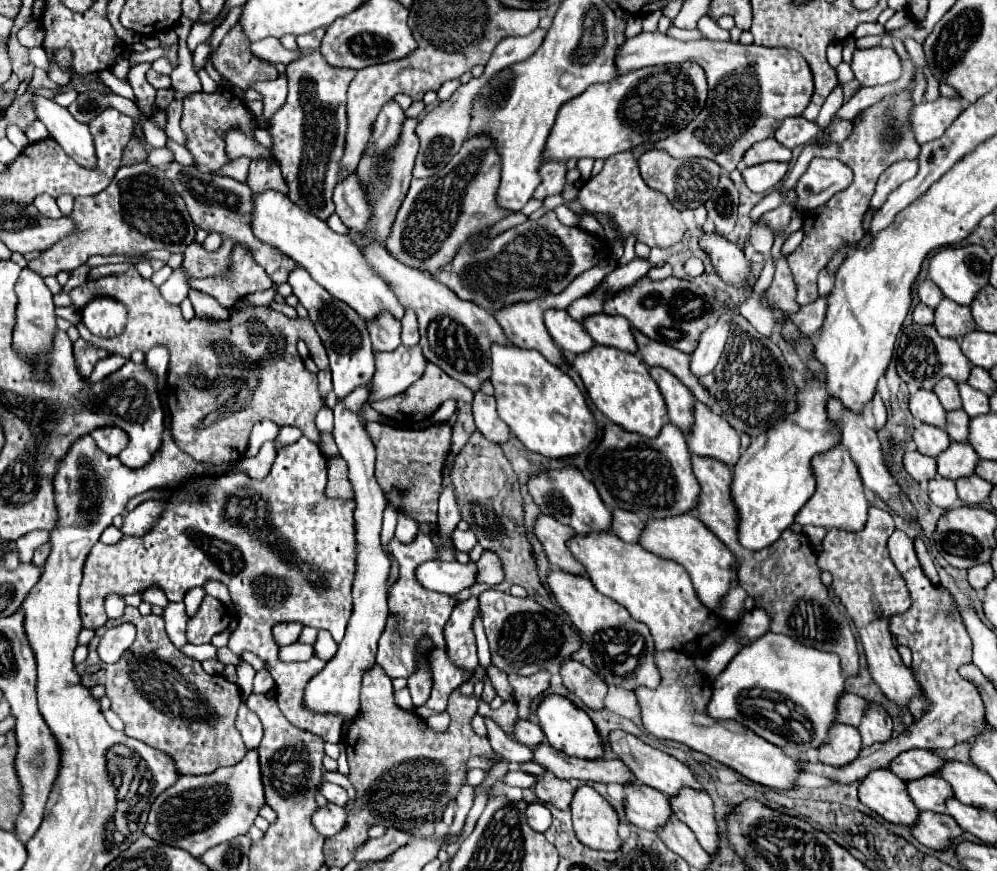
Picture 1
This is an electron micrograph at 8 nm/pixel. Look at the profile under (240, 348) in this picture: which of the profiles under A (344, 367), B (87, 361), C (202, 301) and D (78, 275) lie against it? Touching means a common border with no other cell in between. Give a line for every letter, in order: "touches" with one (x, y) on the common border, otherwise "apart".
A: touches (314, 326)
B: touches (93, 345)
C: touches (211, 318)
D: touches (77, 286)

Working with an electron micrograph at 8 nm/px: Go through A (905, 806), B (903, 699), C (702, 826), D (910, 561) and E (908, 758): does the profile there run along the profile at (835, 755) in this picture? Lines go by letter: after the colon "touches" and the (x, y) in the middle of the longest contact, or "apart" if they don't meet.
A: apart
B: apart
C: apart
D: touches (841, 765)
E: apart

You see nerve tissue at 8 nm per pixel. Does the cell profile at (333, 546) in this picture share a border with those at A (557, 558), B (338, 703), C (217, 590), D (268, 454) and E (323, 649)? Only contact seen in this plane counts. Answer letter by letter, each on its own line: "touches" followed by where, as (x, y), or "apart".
A: apart
B: touches (312, 711)
C: touches (224, 585)
D: touches (266, 474)
E: touches (330, 633)

